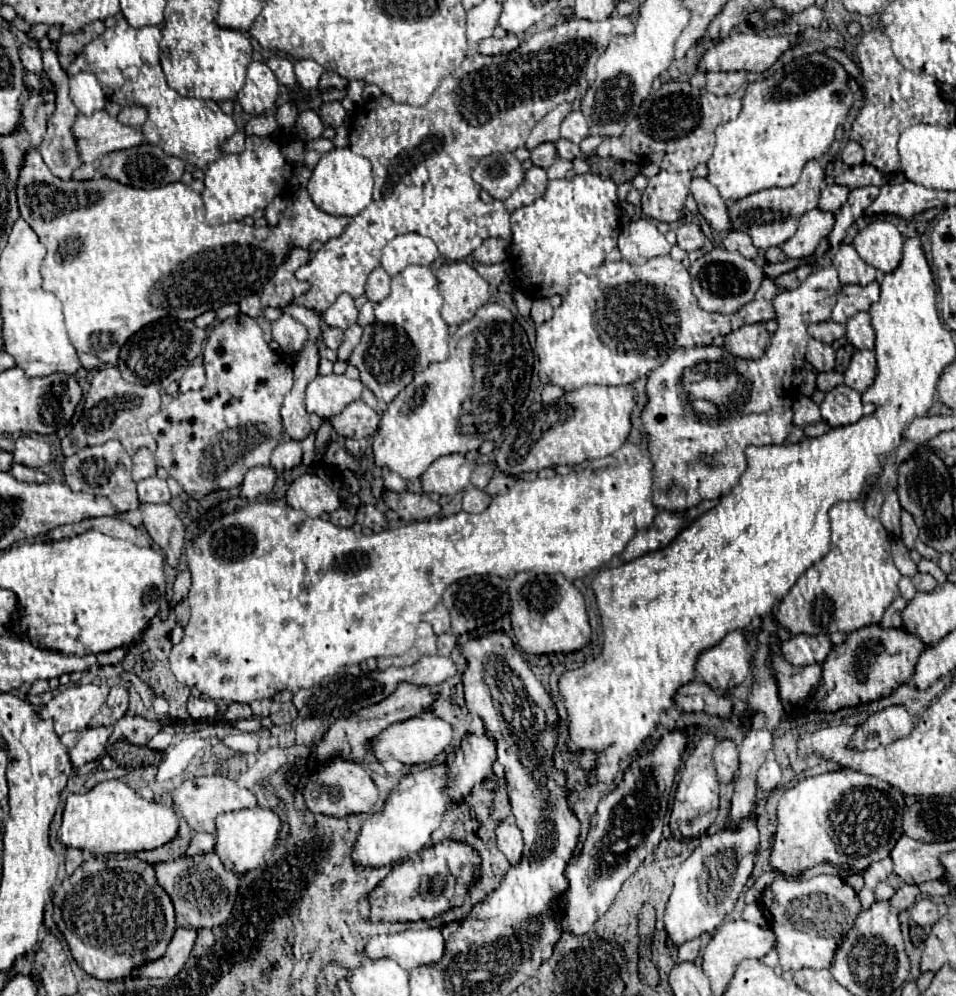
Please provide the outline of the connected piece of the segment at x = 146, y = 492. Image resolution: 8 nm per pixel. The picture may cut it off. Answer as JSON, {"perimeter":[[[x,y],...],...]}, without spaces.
{"perimeter":[[[149,477],[137,483],[137,493],[141,503],[169,503],[171,493],[167,487],[167,481],[159,477]]]}

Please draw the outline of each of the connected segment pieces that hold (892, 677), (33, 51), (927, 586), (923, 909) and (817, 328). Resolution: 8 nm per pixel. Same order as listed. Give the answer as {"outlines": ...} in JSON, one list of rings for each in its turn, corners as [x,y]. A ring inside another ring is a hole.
{"outlines":[[[[879,625],[861,627],[849,633],[841,645],[831,649],[829,657],[823,661],[821,685],[805,705],[821,711],[837,711],[841,707],[855,707],[859,703],[885,697],[897,685],[911,679],[921,651],[921,641],[905,633],[905,629],[883,629]]],[[[21,45],[19,47],[19,57],[21,57],[23,67],[27,71],[33,71],[33,73],[37,73],[46,79],[43,65],[41,65],[41,49],[39,47],[35,47],[35,45]]],[[[917,573],[911,581],[917,587],[917,591],[933,591],[935,585],[937,585],[935,579],[931,575],[925,575],[925,573]]],[[[929,897],[917,901],[909,911],[911,911],[911,919],[913,919],[917,925],[921,925],[921,927],[931,927],[931,925],[935,925],[935,923],[939,921],[937,905],[935,905],[935,901],[931,901]]],[[[823,321],[823,323],[813,323],[809,325],[809,335],[817,341],[823,341],[831,345],[833,341],[845,337],[845,325],[839,325],[835,321]]]]}

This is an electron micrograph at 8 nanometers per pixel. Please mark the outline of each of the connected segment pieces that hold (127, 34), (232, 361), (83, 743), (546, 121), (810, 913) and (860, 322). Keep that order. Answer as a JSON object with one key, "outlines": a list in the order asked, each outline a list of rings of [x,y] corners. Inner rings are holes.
{"outlines":[[[[119,19],[115,27],[105,29],[95,41],[83,47],[67,67],[67,75],[73,77],[79,71],[89,71],[97,75],[107,99],[113,99],[121,107],[143,105],[149,117],[143,125],[145,141],[161,145],[161,149],[173,157],[179,157],[199,169],[211,165],[223,157],[221,145],[237,131],[235,121],[225,115],[215,101],[201,101],[191,97],[181,97],[173,91],[159,65],[159,29],[157,27],[131,27],[125,19]]],[[[243,313],[209,331],[203,349],[203,367],[207,373],[207,385],[197,391],[197,403],[187,403],[187,395],[183,393],[147,419],[147,431],[151,431],[155,441],[155,451],[150,450],[157,465],[167,469],[167,473],[177,479],[193,499],[201,499],[215,489],[237,487],[243,483],[243,477],[251,467],[269,465],[273,449],[287,439],[281,405],[283,397],[293,387],[293,365],[267,345],[257,321]]],[[[87,727],[79,735],[79,743],[69,751],[71,763],[81,767],[85,763],[95,761],[103,751],[113,733],[113,727]]],[[[561,103],[559,107],[555,107],[551,113],[547,113],[531,131],[529,139],[527,139],[527,149],[533,149],[545,141],[557,141],[559,139],[559,127],[561,121],[567,117],[567,113],[571,113],[573,103]]],[[[819,875],[809,881],[777,879],[761,893],[759,905],[777,935],[777,953],[783,971],[831,967],[839,943],[861,911],[857,893],[837,875]]],[[[857,313],[847,321],[847,341],[857,349],[875,349],[875,331],[869,313]]]]}

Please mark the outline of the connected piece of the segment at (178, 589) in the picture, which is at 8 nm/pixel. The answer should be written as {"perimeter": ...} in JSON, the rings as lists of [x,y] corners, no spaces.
{"perimeter":[[[185,569],[185,571],[179,571],[179,573],[177,573],[177,579],[175,579],[175,585],[173,585],[173,591],[175,591],[175,595],[173,595],[173,601],[171,601],[171,605],[175,605],[177,601],[181,601],[183,597],[187,597],[187,591],[189,591],[189,587],[191,587],[191,573],[189,573],[189,569]]]}

